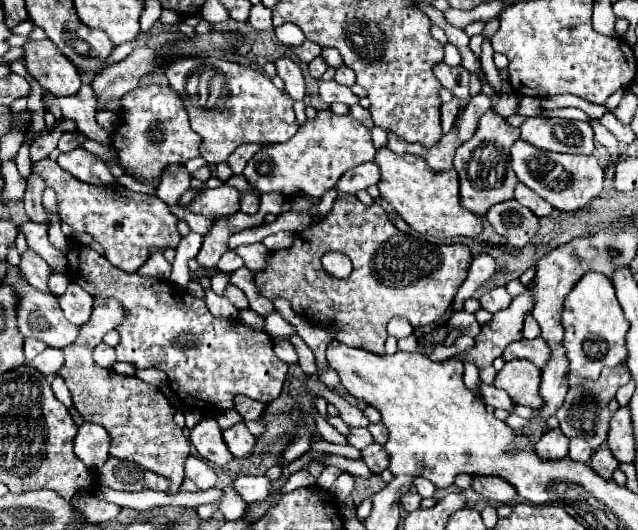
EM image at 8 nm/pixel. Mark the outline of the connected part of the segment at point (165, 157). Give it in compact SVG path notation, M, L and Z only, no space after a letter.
M151 84L131 90L121 98L121 104L127 118L113 132L115 138L111 144L117 150L123 170L131 178L145 186L157 188L161 182L161 174L167 166L185 164L187 160L199 156L201 138L191 130L183 102L169 86Z

